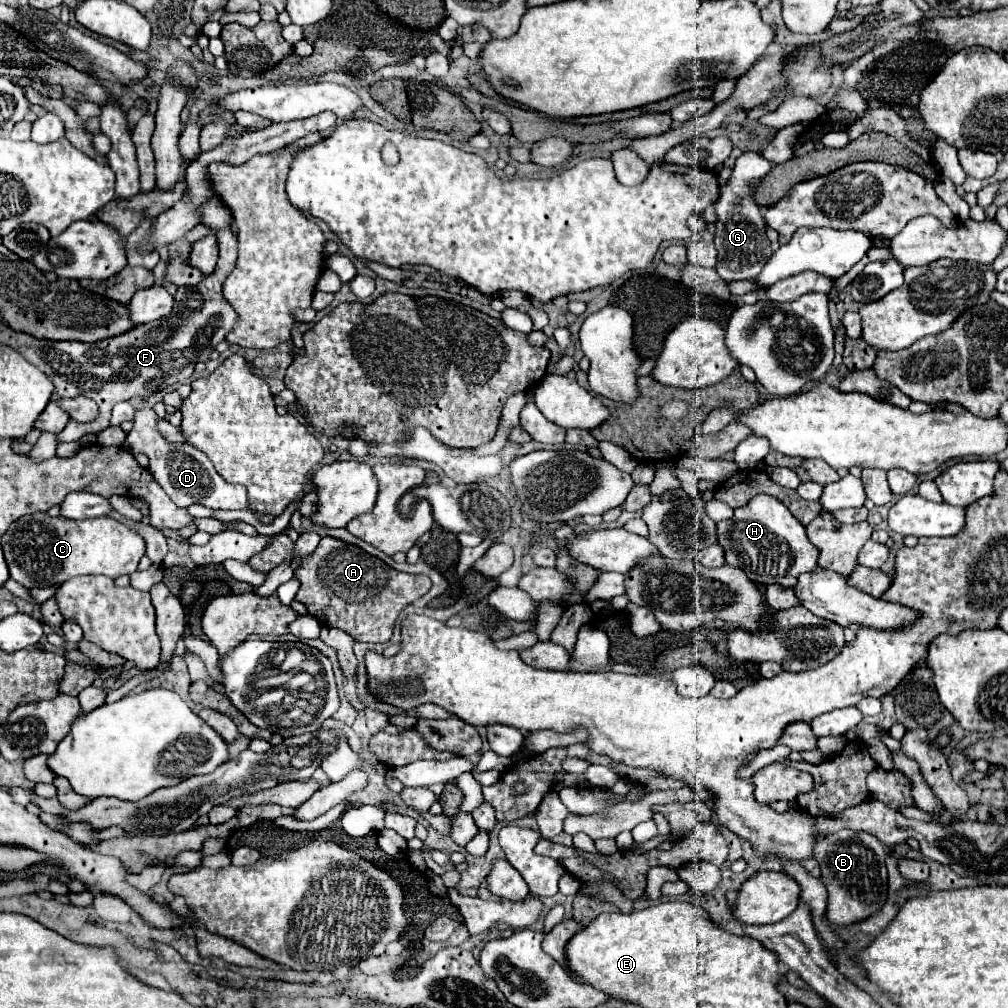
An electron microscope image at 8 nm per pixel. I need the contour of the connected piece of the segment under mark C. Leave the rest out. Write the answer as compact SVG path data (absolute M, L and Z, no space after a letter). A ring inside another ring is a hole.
M35 512L9 526L1 538L1 550L15 582L25 588L47 588L61 586L85 574L103 574L113 580L123 574L133 574L145 554L145 540L135 530L109 516L69 520L63 516L51 518L47 512Z

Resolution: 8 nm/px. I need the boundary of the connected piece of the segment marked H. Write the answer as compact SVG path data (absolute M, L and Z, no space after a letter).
M761 494L747 506L737 508L731 520L717 524L719 544L725 550L725 562L745 570L745 574L761 586L781 584L793 588L799 574L813 572L817 568L819 550L805 534L805 526L789 512L777 498Z

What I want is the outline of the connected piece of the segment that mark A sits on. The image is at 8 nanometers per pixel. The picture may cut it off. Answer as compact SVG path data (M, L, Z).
M325 536L313 554L303 556L295 568L301 588L295 600L303 602L323 626L341 628L361 642L389 642L397 616L413 600L429 592L427 576L403 574L367 554L359 546Z

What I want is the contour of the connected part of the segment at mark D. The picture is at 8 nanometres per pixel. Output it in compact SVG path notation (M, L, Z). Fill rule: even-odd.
M139 408L135 412L133 418L133 428L127 434L127 450L129 452L143 452L149 458L149 470L153 474L153 478L159 482L159 486L167 492L167 496L181 508L187 508L191 504L201 504L207 508L221 508L221 510L251 510L249 506L249 498L247 498L247 490L241 484L231 484L227 480L223 480L209 456L205 456L203 450L197 450L191 444L183 444L183 446L171 446L171 442L167 442L159 428L157 428L159 416L155 414L153 408Z

